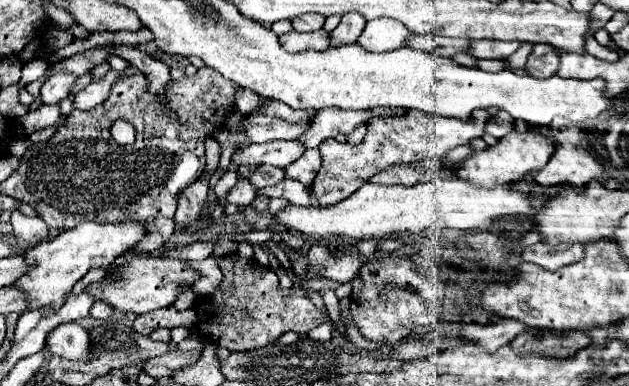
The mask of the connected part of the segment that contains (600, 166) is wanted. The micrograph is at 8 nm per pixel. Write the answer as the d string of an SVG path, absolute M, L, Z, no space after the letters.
M568 127L568 129L556 129L554 137L558 143L556 155L548 161L548 165L544 169L532 173L540 185L572 185L572 187L584 189L592 179L598 179L598 181L604 179L604 173L606 173L604 161L592 153L592 147L588 143L586 133L582 133L580 129Z

